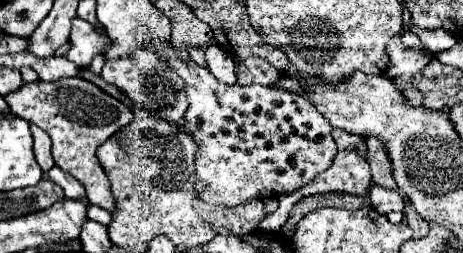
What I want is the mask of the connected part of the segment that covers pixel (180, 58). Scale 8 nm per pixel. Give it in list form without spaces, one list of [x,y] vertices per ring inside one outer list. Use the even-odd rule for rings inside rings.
[[[152,39],[152,45],[154,49],[162,49],[162,57],[168,61],[168,65],[186,81],[186,93],[188,93],[188,103],[190,103],[190,109],[186,111],[186,129],[190,131],[194,143],[196,143],[196,193],[198,197],[208,203],[208,205],[224,205],[224,207],[236,207],[236,205],[244,205],[244,203],[250,203],[254,199],[270,199],[270,197],[280,197],[282,193],[292,193],[308,183],[312,183],[312,179],[316,175],[320,175],[322,171],[326,171],[332,163],[334,163],[334,157],[338,153],[338,147],[334,143],[334,137],[332,137],[332,125],[328,119],[324,119],[324,115],[320,115],[316,111],[316,107],[312,105],[310,99],[306,99],[304,95],[296,95],[292,91],[286,91],[286,89],[276,89],[276,87],[264,87],[264,85],[248,85],[248,87],[242,87],[238,83],[234,85],[228,85],[228,83],[220,83],[208,69],[196,65],[188,53],[182,53],[182,51],[176,51],[172,49],[172,45],[168,47],[162,47],[162,43],[158,39]]]

